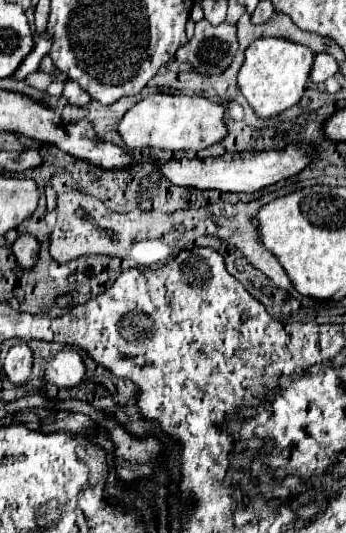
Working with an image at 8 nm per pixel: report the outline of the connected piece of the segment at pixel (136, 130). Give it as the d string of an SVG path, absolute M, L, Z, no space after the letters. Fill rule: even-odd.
M152 93L136 103L120 121L118 129L128 145L128 149L168 149L168 151L200 151L214 143L220 143L226 135L226 107L214 103L206 97L186 97L186 95L166 95Z

